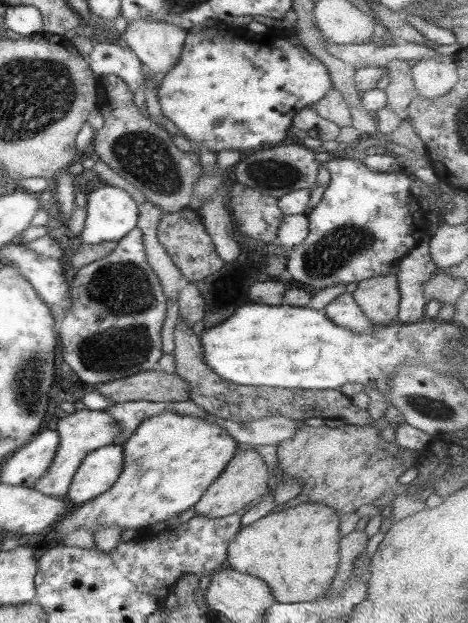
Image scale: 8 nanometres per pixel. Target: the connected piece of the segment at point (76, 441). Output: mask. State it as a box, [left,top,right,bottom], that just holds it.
[32,410,123,498]

